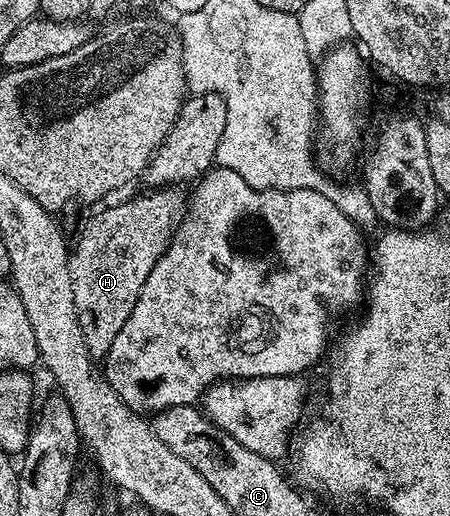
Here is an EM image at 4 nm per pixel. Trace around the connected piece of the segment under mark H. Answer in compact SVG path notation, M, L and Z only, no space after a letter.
M172 186L153 189L148 192L150 195L141 195L138 199L127 200L126 203L117 203L114 207L91 216L89 224L82 229L77 244L72 244L69 256L71 289L75 293L75 309L90 359L104 360L105 354L115 342L115 336L119 334L119 329L127 325L127 317L131 317L131 309L135 309L135 301L139 301L139 293L147 277L151 277L151 269L155 269L157 259L169 248L173 233L187 210L186 196L181 196L177 191L180 190Z

